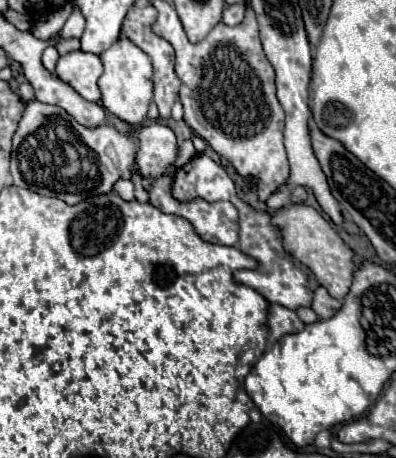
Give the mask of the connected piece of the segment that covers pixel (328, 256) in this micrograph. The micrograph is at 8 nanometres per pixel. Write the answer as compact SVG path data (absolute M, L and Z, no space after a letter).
M307 205L283 207L277 213L273 213L273 221L283 231L285 249L315 273L317 281L329 291L331 297L345 299L345 295L351 289L357 265L353 261L353 249L343 243L335 229L313 207Z

